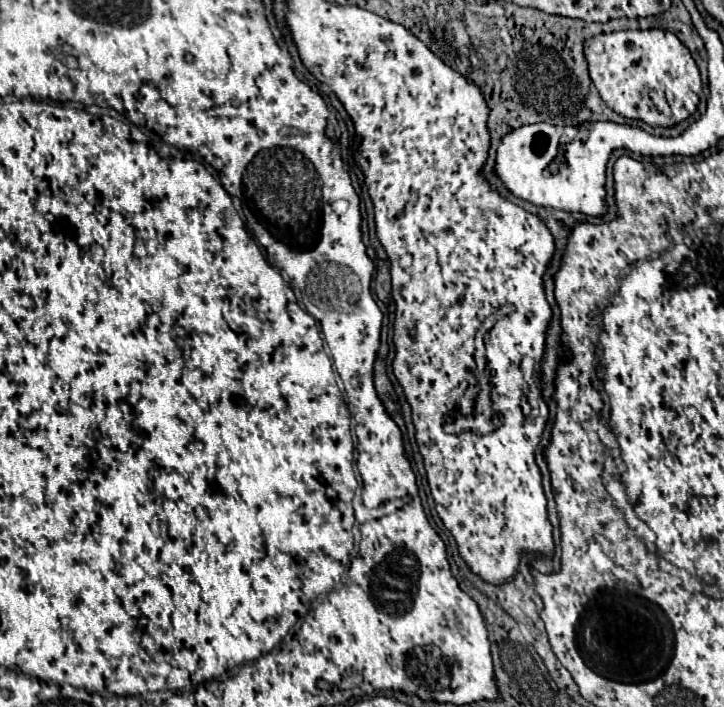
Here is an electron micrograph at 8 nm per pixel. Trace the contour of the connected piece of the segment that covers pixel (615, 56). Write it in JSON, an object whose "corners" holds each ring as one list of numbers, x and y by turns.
{"corners":[[621,30,599,34,583,42,589,76,599,96,623,118,637,120,637,110,657,110,649,90,665,94,671,110,695,110,701,94,699,68,689,48,667,30]]}

